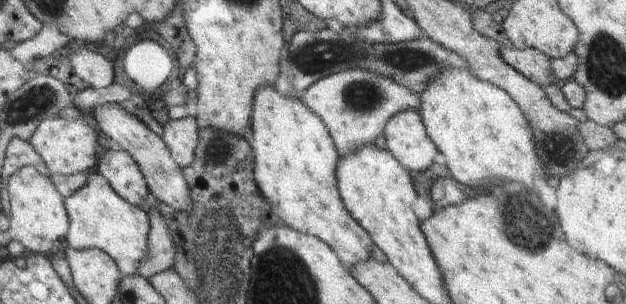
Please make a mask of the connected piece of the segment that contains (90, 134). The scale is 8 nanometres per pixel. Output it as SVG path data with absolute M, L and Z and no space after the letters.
M59 117L42 120L31 135L31 146L45 161L49 174L74 175L95 169L99 139L93 129L93 122L87 118L60 119Z

